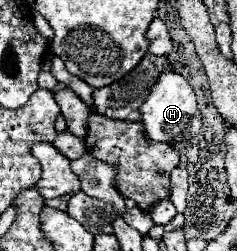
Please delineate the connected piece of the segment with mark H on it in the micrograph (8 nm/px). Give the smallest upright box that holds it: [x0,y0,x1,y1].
[140,71,202,143]

